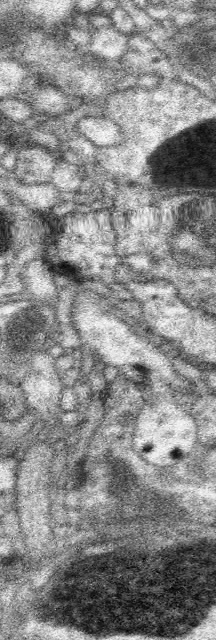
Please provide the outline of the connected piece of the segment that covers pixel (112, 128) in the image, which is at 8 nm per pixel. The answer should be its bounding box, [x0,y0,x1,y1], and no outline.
[76,116,124,148]

